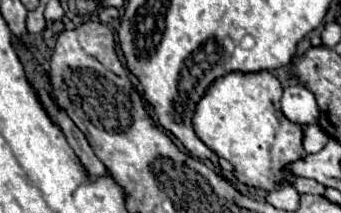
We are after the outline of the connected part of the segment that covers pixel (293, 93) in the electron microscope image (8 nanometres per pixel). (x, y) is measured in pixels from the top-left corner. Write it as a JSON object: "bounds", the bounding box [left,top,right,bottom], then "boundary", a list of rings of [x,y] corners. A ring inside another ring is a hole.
{"bounds":[281,83,319,125],"boundary":[[[303,83],[291,85],[283,91],[281,111],[289,121],[301,123],[301,125],[317,123],[317,117],[319,117],[319,107],[317,107],[315,95]]]}

